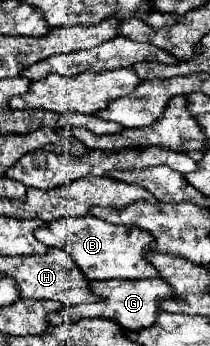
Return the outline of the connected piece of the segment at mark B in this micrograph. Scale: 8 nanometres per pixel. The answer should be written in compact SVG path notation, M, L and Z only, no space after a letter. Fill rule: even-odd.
M86 215L86 217L60 217L52 223L48 223L42 229L36 229L36 239L48 247L58 247L72 257L76 267L86 279L144 279L144 277L158 277L156 269L144 261L144 253L148 253L148 233L142 229L136 229L134 225L112 225L108 221L102 221L98 217Z

